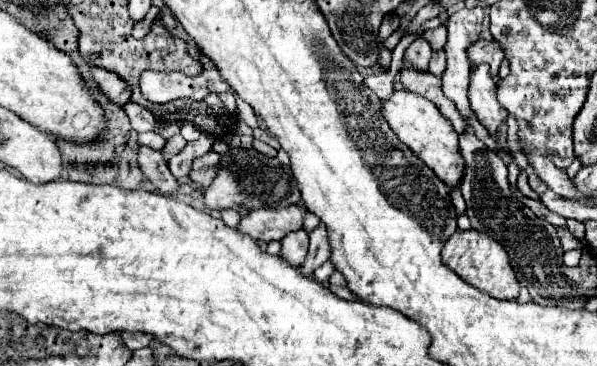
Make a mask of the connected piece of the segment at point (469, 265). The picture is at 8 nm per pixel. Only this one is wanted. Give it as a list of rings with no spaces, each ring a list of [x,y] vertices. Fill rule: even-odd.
[[[458,230],[444,246],[442,250],[442,262],[452,268],[462,280],[466,280],[468,284],[488,292],[494,298],[504,298],[504,300],[512,300],[518,298],[518,278],[510,266],[508,254],[506,250],[502,250],[502,246],[490,238],[488,234],[482,234],[478,230]]]

